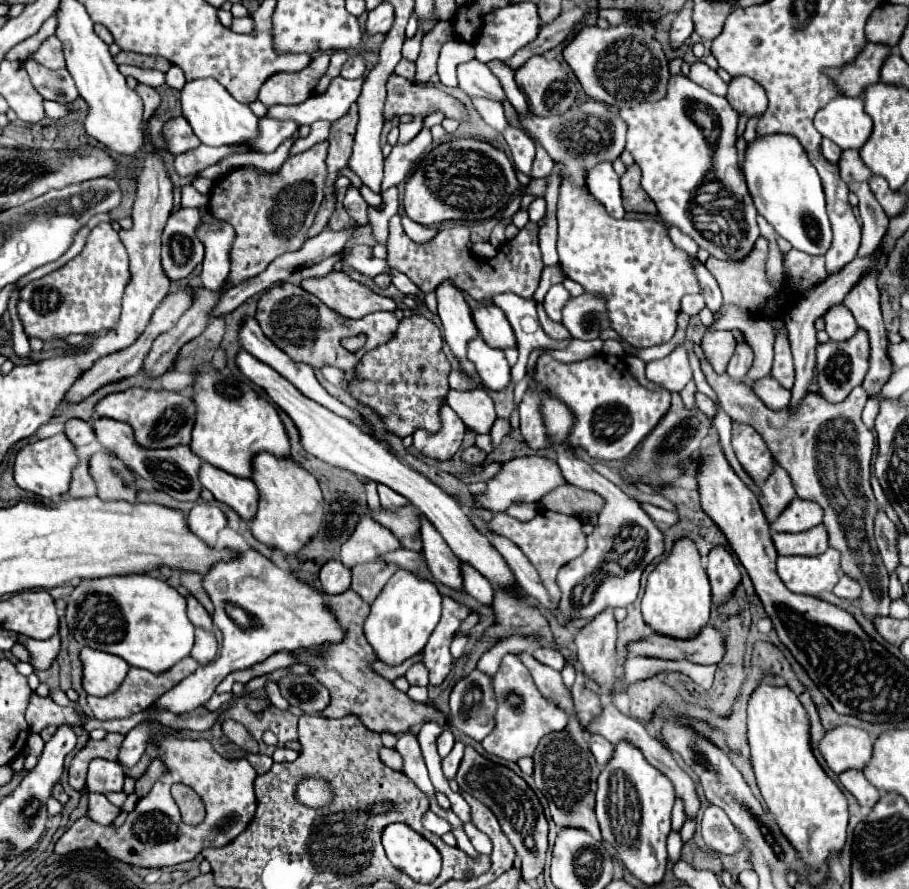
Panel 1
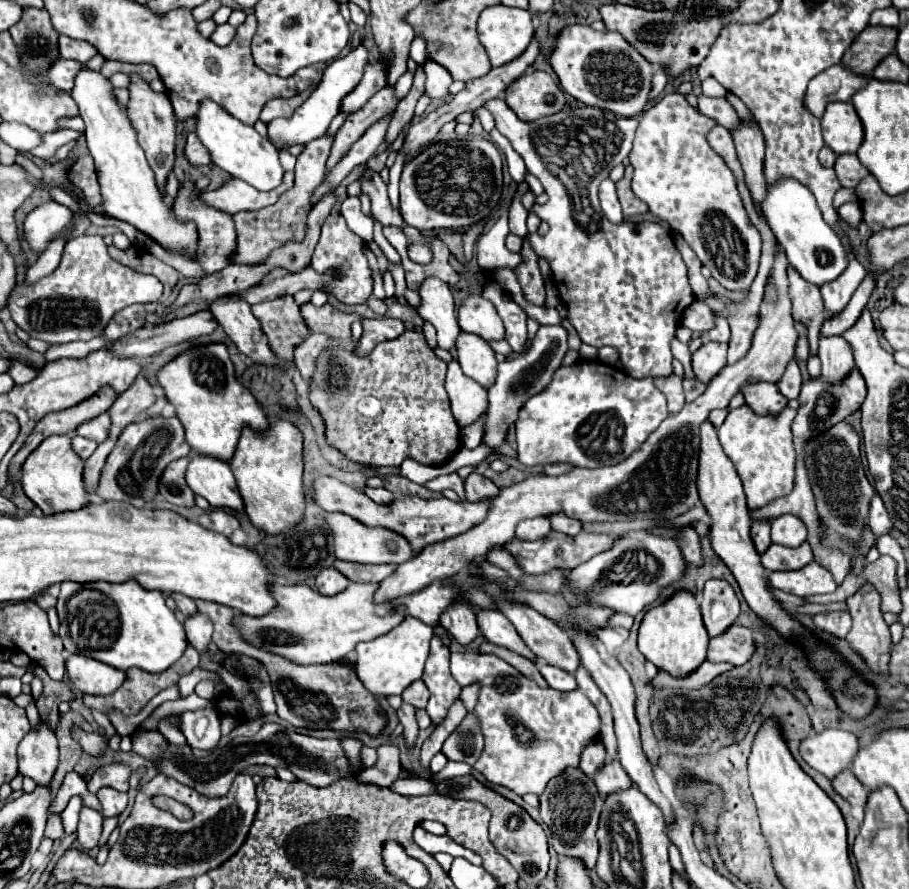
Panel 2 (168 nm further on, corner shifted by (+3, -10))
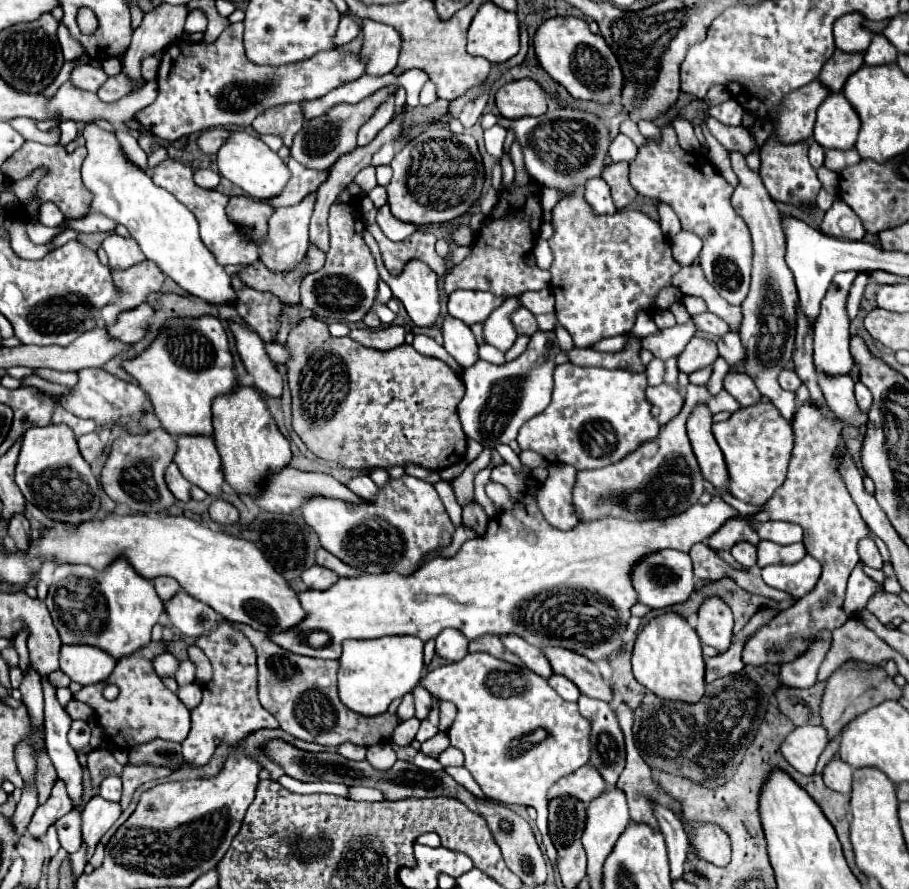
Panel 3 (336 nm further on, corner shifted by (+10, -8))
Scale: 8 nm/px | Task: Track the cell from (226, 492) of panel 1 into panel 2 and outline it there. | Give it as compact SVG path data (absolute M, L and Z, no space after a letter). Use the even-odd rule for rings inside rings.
M193 454L185 478L189 488L195 494L203 496L211 504L211 508L229 508L235 512L243 512L243 498L229 464Z

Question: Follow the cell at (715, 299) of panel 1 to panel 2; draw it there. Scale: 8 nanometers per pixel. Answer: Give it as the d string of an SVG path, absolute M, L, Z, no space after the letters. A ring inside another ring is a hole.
M715 314L715 326L707 332L709 340L715 342L729 342L729 324L725 318L721 318L719 314Z

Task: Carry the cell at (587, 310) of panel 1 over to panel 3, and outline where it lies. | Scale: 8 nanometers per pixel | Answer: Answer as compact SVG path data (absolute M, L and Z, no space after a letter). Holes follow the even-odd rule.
M518 308L516 312L512 312L512 314L510 314L510 322L512 322L516 334L532 336L532 334L538 330L536 316L534 316L528 308Z

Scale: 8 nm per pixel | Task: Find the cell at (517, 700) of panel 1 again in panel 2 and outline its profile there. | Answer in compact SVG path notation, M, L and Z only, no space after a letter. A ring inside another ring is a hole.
M479 652L451 654L451 674L461 686L467 686L471 682L481 684L475 714L479 716L479 722L481 722L481 730L485 736L485 748L473 768L481 772L491 784L507 786L513 792L517 792L519 796L527 792L533 792L539 796L545 790L545 784L549 782L549 778L557 776L567 766L579 766L581 748L599 734L597 708L585 698L585 694L581 694L579 688L571 692L539 688L533 680L525 678L511 664L503 662L501 658L493 654L479 654Z

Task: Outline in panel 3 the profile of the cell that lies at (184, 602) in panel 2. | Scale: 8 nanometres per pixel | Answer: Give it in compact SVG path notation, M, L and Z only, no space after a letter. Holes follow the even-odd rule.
M158 576L152 580L154 582L154 588L158 592L158 596L166 602L170 600L170 596L174 596L174 592L178 592L180 584L174 580L174 578L168 578L168 576Z

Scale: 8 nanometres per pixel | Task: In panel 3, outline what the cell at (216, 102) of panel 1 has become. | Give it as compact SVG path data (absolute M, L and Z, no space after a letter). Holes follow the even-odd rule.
M232 132L230 140L218 150L218 170L254 200L270 200L278 196L290 180L290 170L280 156L272 152L260 138L254 138L246 132Z

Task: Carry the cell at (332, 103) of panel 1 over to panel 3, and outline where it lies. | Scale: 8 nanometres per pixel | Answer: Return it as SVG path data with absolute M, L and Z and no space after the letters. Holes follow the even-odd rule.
M364 20L362 34L364 34L362 56L368 58L366 74L384 76L392 72L400 56L400 42L402 42L400 32L396 32L392 26L374 20Z

